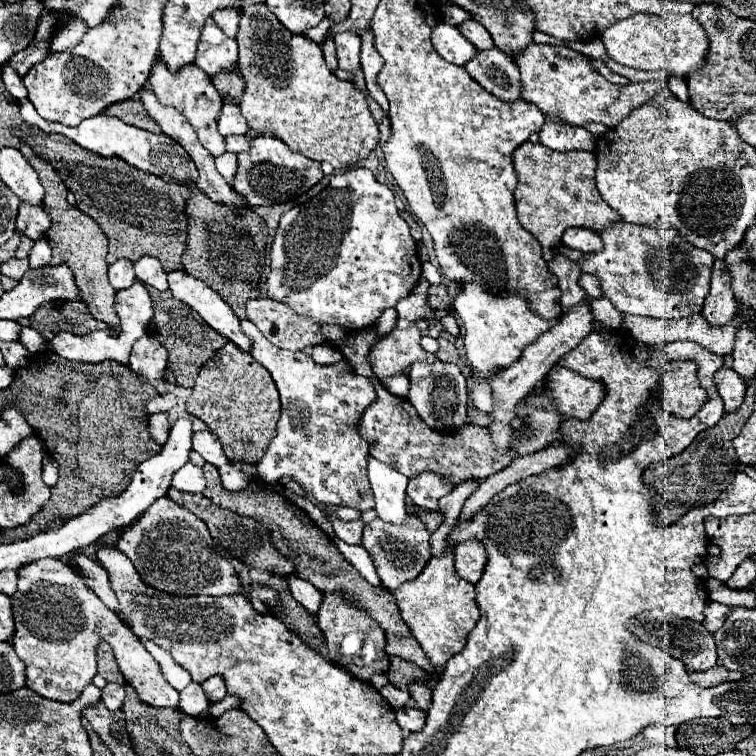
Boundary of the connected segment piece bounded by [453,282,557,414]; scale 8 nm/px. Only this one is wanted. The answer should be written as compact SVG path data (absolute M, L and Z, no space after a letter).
M461 282L459 290L455 292L455 298L453 298L453 308L455 308L455 312L459 312L459 318L463 322L465 360L473 370L471 382L469 382L471 402L479 412L491 414L495 408L495 398L493 398L493 388L491 388L493 376L499 370L517 362L519 356L523 354L523 350L531 342L535 342L535 338L539 338L539 334L543 334L551 326L555 326L557 320L537 318L537 314L527 306L525 298L521 298L519 292L495 296L471 282Z

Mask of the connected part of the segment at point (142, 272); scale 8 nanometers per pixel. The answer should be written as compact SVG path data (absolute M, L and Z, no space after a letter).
M143 256L135 262L135 274L141 282L153 286L155 290L167 290L167 274L165 270L161 270L161 264L151 258L151 256Z

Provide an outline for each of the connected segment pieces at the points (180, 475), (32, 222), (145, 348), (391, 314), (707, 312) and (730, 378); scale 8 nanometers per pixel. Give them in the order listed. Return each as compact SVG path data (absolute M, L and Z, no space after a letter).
M187 464L179 472L175 472L171 486L181 492L201 492L205 488L203 470L193 464Z
M21 202L19 216L17 216L19 232L23 232L27 238L39 240L39 238L45 238L49 228L51 228L51 216L43 206L31 206L27 202Z
M141 336L131 350L129 356L129 368L133 372L137 372L139 376L151 376L151 380L159 380L161 378L161 368L167 366L167 350L153 338L153 336Z
M391 308L391 310L385 310L381 316L379 316L379 322L377 322L377 330L379 334L389 334L391 328L395 326L397 322L397 312Z
M715 260L713 278L711 278L711 292L705 298L703 316L707 320L719 320L717 314L735 314L735 300L731 294L731 282L727 274L727 264L723 260Z
M723 366L717 374L715 374L715 382L719 388L719 394L725 402L725 414L731 414L735 410L739 410L743 398L745 398L745 384L743 378L739 378L739 374L733 368Z

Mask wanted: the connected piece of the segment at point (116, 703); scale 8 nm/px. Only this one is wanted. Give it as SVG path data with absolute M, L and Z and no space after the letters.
M109 682L105 688L103 688L103 704L109 708L109 710L119 710L123 706L123 698L125 698L125 690L121 684L115 684L115 682Z

